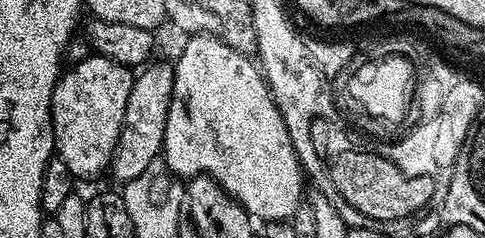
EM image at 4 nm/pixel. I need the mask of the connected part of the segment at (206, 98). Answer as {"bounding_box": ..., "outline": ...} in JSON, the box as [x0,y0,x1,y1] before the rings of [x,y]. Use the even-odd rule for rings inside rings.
{"bounding_box":[162,35,306,220],"outline":[[[192,35],[189,40],[189,43],[180,51],[180,60],[175,60],[174,63],[174,89],[172,90],[170,109],[166,113],[166,131],[164,133],[162,155],[170,168],[171,174],[184,181],[191,179],[194,175],[210,176],[211,179],[215,179],[220,184],[222,190],[231,199],[236,200],[248,212],[253,220],[291,220],[292,214],[302,205],[302,196],[306,191],[306,186],[304,187],[306,176],[301,168],[300,158],[296,156],[296,150],[290,141],[290,133],[286,129],[286,121],[282,117],[282,113],[277,109],[276,102],[272,99],[272,91],[268,87],[268,82],[264,80],[264,72],[260,70],[253,60],[252,63],[248,60],[251,58],[245,52],[226,45],[212,35]]]}

